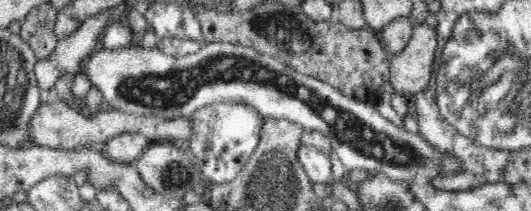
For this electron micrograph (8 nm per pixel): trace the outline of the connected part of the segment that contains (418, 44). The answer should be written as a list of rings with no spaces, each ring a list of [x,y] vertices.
[[[427,22],[415,24],[404,48],[388,56],[389,81],[394,90],[407,95],[426,90],[436,51],[437,35],[433,26]]]

